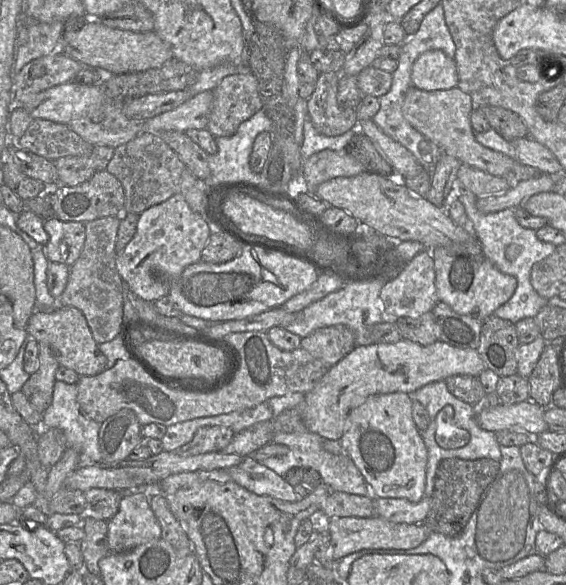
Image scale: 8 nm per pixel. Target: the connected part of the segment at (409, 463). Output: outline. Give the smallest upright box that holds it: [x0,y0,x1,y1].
[339,392,427,502]

